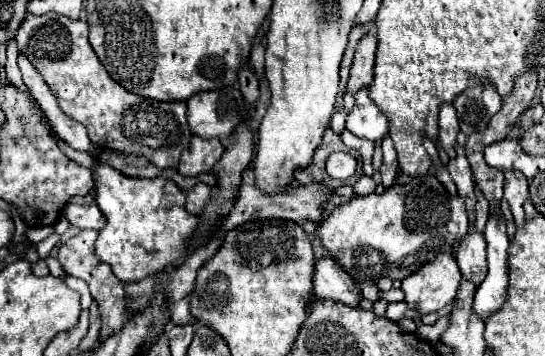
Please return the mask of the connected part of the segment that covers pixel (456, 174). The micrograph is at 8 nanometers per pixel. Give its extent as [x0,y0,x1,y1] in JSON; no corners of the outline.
[448,143,476,213]

